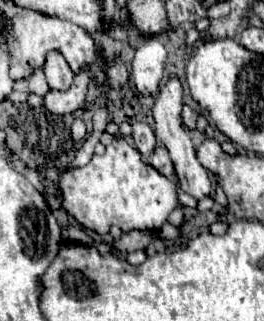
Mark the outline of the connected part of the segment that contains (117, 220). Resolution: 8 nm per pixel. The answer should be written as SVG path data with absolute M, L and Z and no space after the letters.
M113 138L107 152L103 156L93 154L87 166L59 168L49 162L47 166L41 164L41 174L45 182L61 190L63 210L99 236L107 236L111 226L119 226L123 232L159 230L167 222L167 216L179 208L175 182L145 164L141 154L125 138Z

